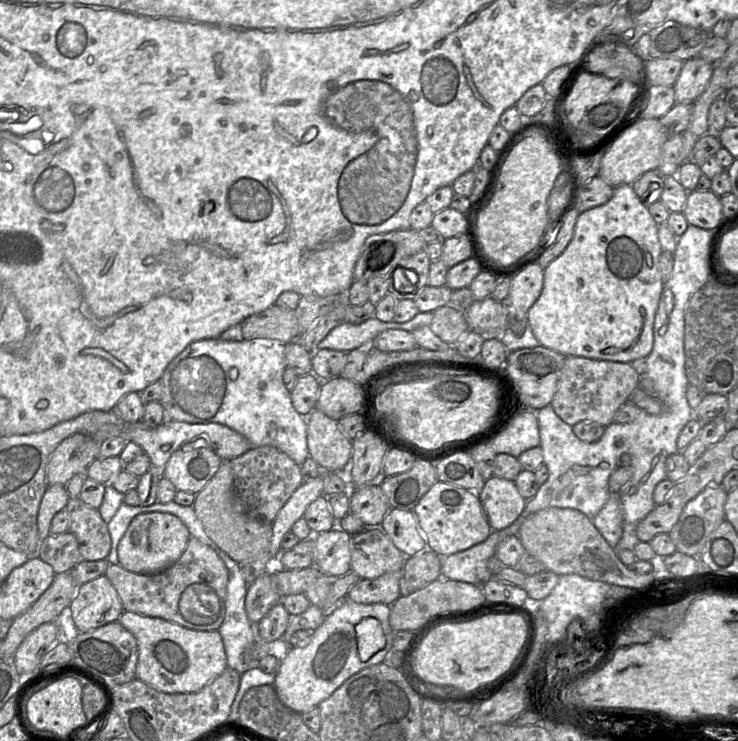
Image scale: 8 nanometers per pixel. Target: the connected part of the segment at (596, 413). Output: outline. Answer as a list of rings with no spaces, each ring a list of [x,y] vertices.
[[[566,356],[551,406],[567,424],[594,421],[607,427],[614,422],[617,410],[628,401],[629,395],[639,387],[641,376],[631,363]]]

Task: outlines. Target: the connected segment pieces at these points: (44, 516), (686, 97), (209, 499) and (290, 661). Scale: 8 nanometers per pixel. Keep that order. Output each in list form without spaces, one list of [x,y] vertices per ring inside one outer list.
[[[57,484],[47,487],[37,516],[38,534],[41,542],[50,535],[51,522],[54,516],[66,509],[69,499],[65,486]]]
[[[698,56],[684,61],[673,86],[676,103],[692,104],[706,89],[713,71],[714,65]]]
[[[222,460],[218,470],[195,495],[193,509],[207,536],[237,563],[249,563],[267,556],[272,537],[272,524],[249,517],[234,490],[230,460]]]
[[[347,597],[342,600],[314,631],[311,641],[306,646],[290,648],[279,664],[273,686],[281,703],[303,714],[318,707],[352,675],[383,663],[386,654],[393,649],[390,612],[391,605],[361,604]]]

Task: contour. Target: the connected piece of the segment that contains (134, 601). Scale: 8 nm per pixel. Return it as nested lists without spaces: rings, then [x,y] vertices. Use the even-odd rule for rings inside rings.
[[[192,536],[181,557],[161,573],[136,574],[119,564],[109,564],[105,576],[115,587],[124,611],[161,618],[194,631],[216,631],[224,620],[227,568],[211,547]]]

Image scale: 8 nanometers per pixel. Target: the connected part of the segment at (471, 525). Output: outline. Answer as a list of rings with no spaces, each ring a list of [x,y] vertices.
[[[436,481],[414,507],[419,528],[428,541],[428,547],[440,557],[446,557],[464,551],[485,541],[492,532],[487,517],[476,493],[450,483]]]

